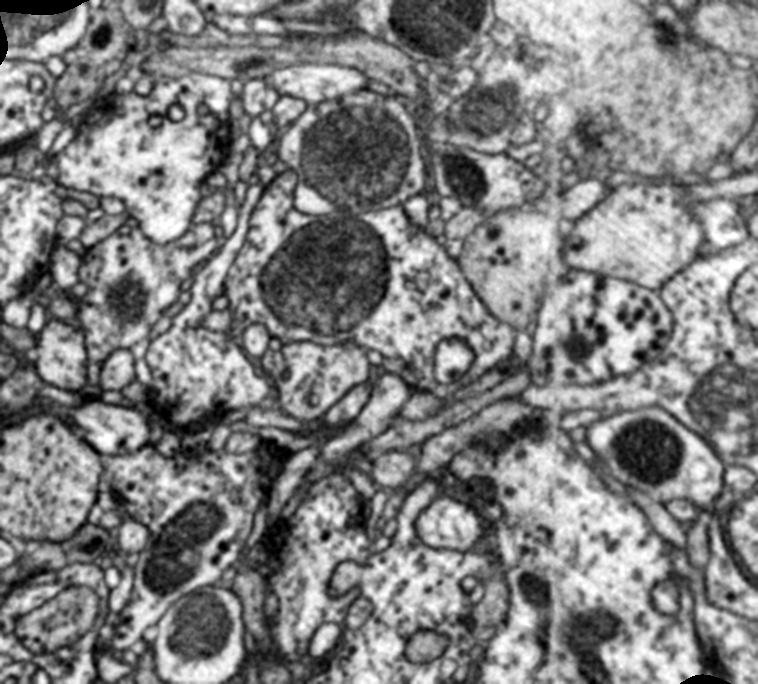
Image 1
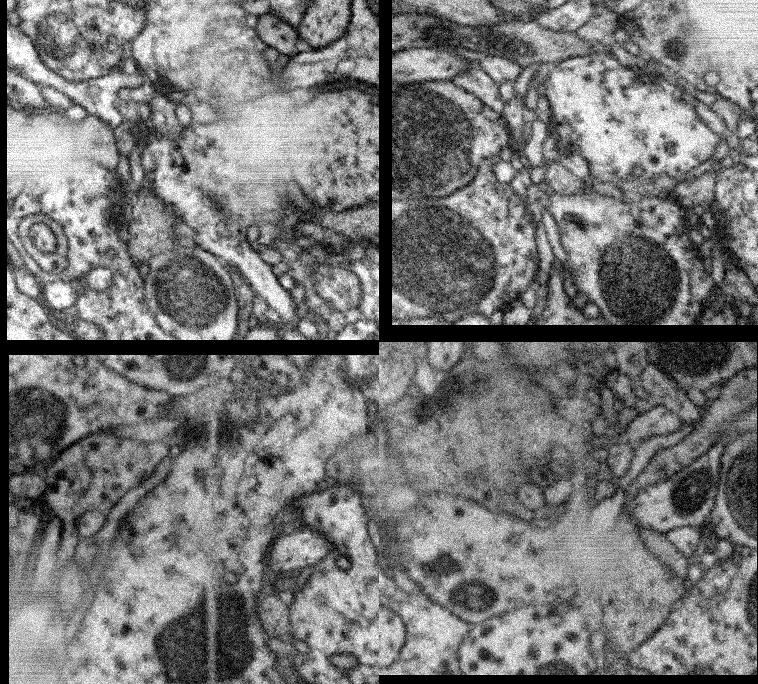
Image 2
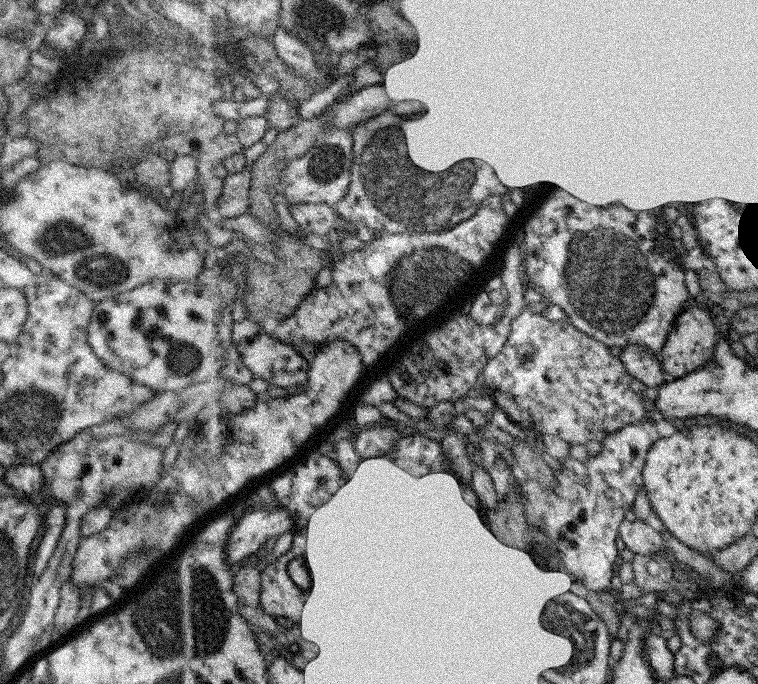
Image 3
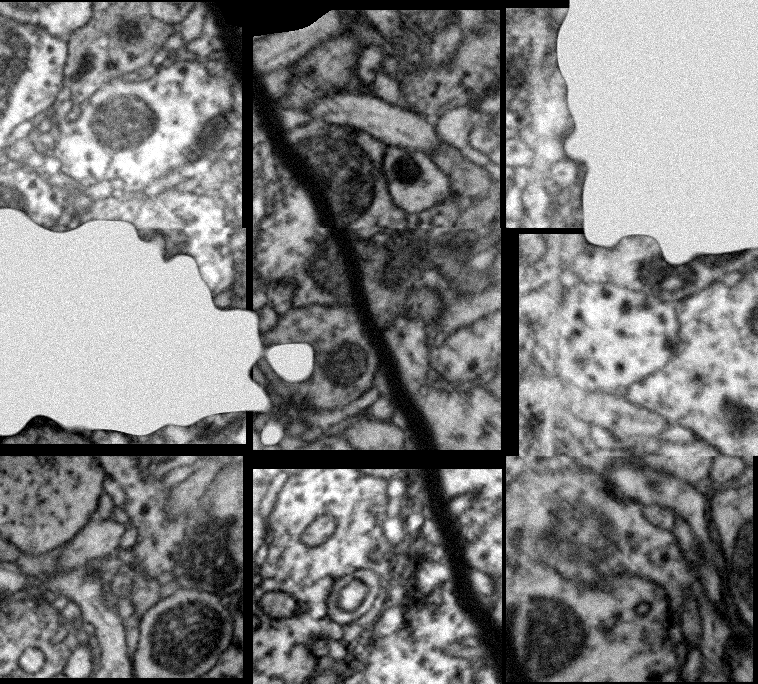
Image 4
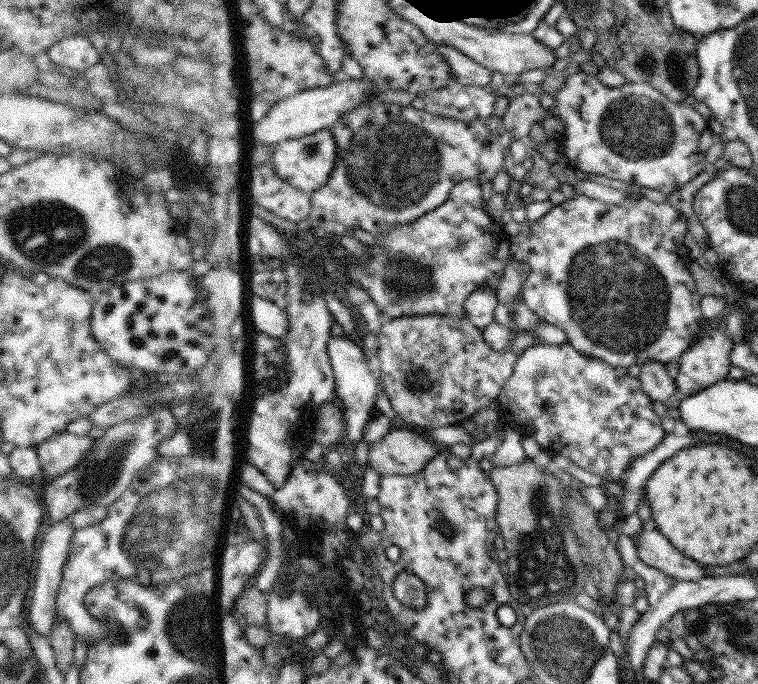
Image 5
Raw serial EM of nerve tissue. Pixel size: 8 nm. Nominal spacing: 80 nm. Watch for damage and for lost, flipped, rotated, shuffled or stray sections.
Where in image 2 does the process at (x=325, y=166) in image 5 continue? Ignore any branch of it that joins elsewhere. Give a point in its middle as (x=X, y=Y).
(x=687, y=500)

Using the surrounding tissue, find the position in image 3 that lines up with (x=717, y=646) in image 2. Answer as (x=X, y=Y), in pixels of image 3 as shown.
(x=355, y=330)

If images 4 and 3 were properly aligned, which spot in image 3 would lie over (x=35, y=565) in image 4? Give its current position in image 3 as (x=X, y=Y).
(x=712, y=567)

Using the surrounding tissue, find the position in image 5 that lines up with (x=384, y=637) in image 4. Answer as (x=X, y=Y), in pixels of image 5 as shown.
(x=382, y=632)

